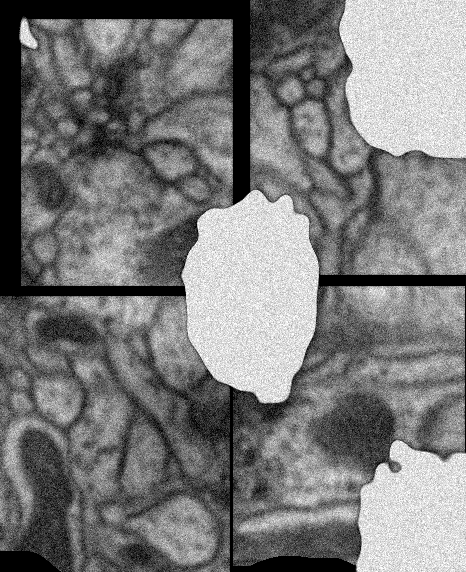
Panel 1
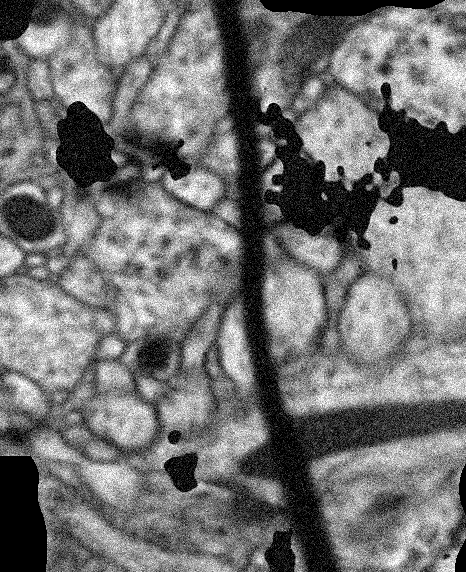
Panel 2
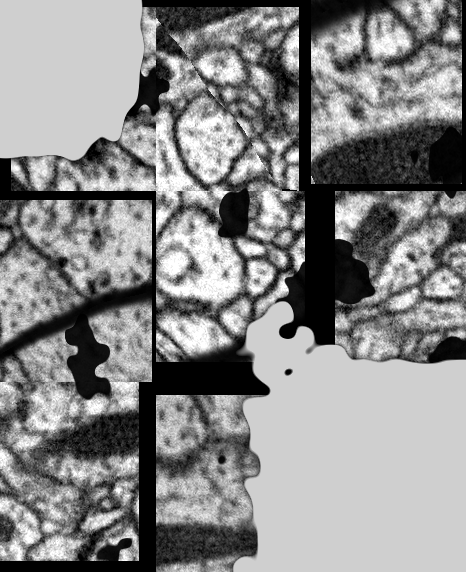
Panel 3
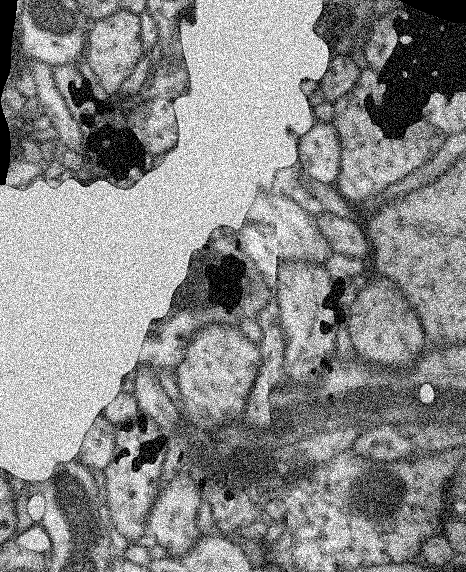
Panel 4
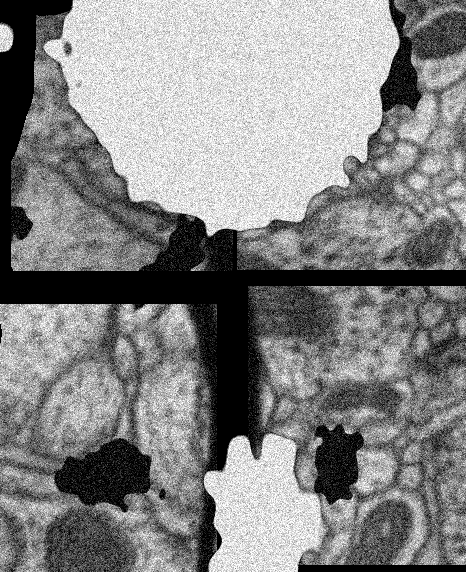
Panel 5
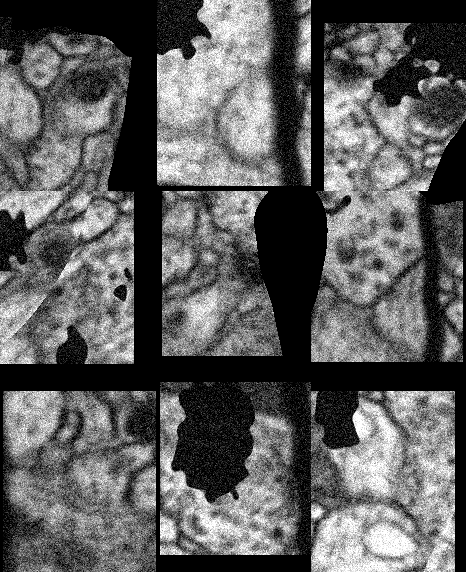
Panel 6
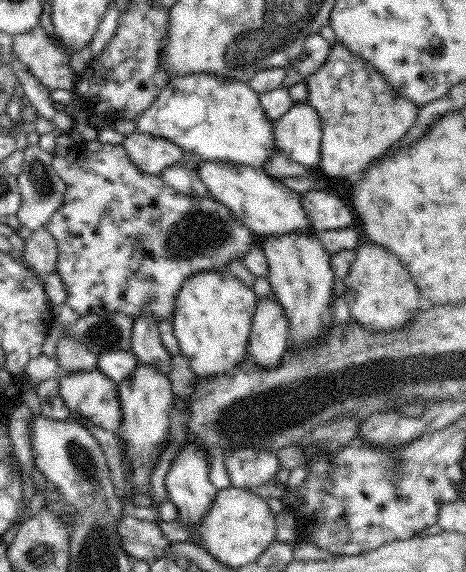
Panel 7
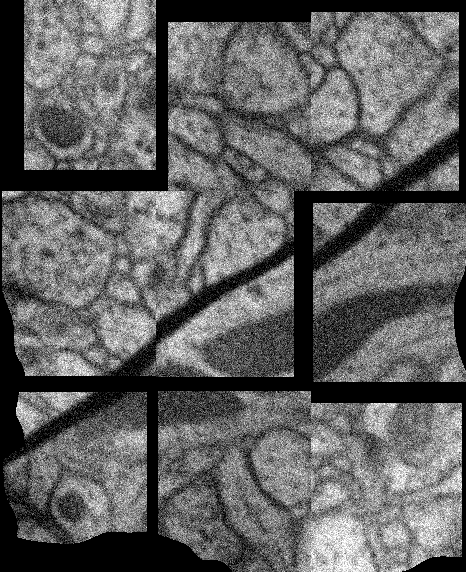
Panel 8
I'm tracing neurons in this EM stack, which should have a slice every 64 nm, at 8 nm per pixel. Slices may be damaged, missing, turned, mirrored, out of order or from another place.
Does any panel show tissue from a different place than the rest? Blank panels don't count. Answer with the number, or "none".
none

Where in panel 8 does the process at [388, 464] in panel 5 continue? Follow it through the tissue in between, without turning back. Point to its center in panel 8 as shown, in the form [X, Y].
[130, 332]

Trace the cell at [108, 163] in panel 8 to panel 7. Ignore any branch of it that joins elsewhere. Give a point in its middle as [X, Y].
[40, 249]

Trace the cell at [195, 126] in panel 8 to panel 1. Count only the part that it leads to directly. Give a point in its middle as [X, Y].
[172, 161]

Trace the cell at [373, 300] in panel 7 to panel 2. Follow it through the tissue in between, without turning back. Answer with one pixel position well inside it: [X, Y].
[371, 324]

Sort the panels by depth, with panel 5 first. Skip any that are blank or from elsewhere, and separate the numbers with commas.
5, 1, 4, 7, 6, 2, 3, 8

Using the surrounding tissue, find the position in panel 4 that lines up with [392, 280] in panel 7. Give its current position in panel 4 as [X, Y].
[398, 306]

